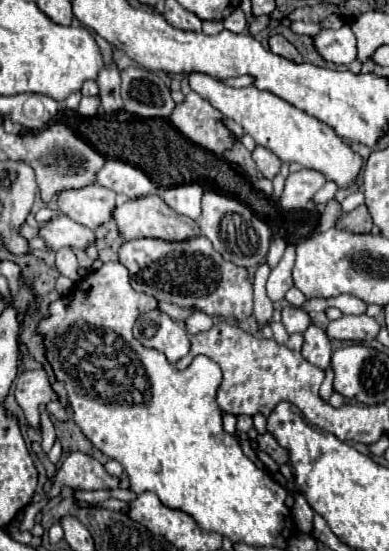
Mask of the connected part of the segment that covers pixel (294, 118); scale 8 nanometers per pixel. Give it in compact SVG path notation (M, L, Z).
M188 73L186 79L192 91L196 91L202 99L206 99L212 107L216 107L226 119L240 123L244 131L256 139L258 145L272 149L282 161L286 163L296 161L306 169L322 171L326 179L336 181L338 187L348 187L356 179L362 167L362 159L328 125L316 121L316 117L296 109L294 105L272 95L270 91L260 91L256 87L234 89L224 85L224 81L204 73Z

